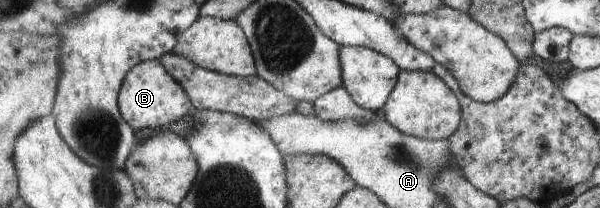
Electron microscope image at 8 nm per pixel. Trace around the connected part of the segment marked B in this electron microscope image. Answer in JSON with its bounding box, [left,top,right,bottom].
[119,58,195,132]

